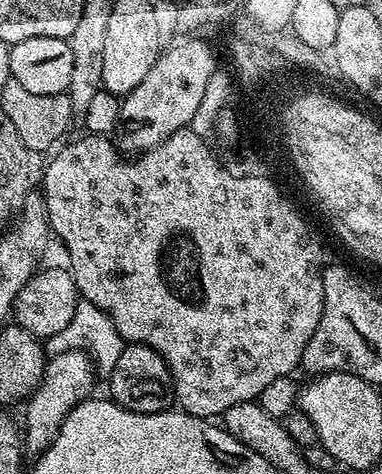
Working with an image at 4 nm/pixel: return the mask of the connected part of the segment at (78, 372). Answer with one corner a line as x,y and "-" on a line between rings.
71,350
61,354
53,354
44,363
44,375
36,385
36,391
27,399
24,410
24,426
22,422
22,446
32,456
39,456
52,443
52,439
60,432
60,426
66,416
79,402
85,402
93,393
92,385
98,379
91,358
80,350

